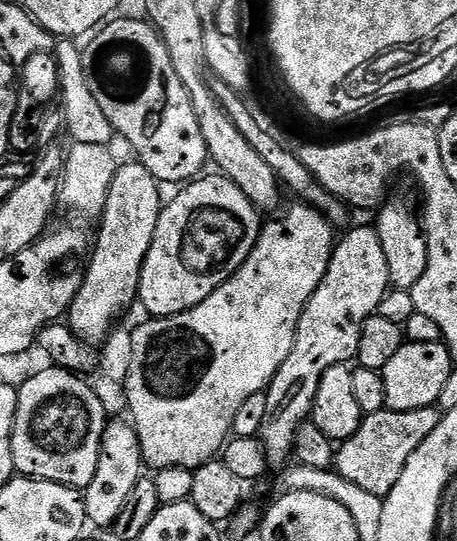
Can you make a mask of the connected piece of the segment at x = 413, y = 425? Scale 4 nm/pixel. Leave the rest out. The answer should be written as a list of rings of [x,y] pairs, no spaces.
[[[385,407],[374,415],[365,417],[364,422],[337,448],[334,468],[350,483],[358,483],[362,491],[370,491],[370,495],[385,498],[388,492],[398,483],[402,476],[402,467],[406,467],[406,459],[422,447],[426,435],[438,427],[441,410],[436,407],[422,407],[414,411],[394,411]]]

